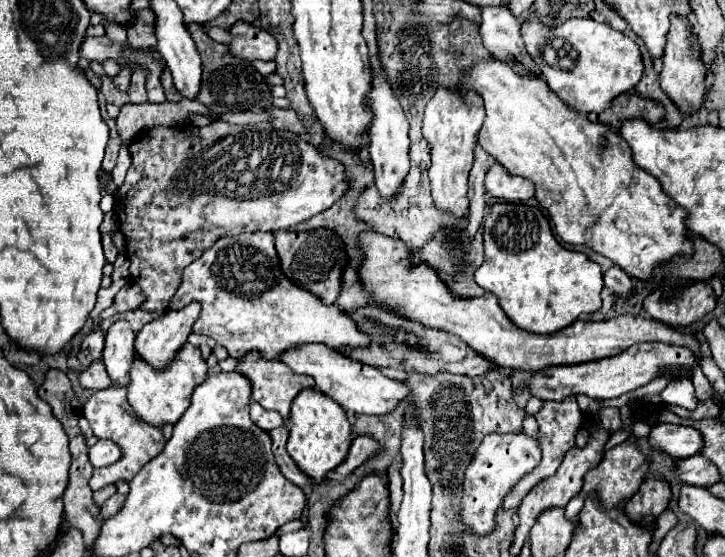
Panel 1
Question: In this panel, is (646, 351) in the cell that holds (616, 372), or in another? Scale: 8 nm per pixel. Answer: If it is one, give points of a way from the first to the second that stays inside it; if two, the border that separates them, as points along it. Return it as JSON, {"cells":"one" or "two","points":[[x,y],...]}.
{"cells":"one","points":[[633,365]]}

